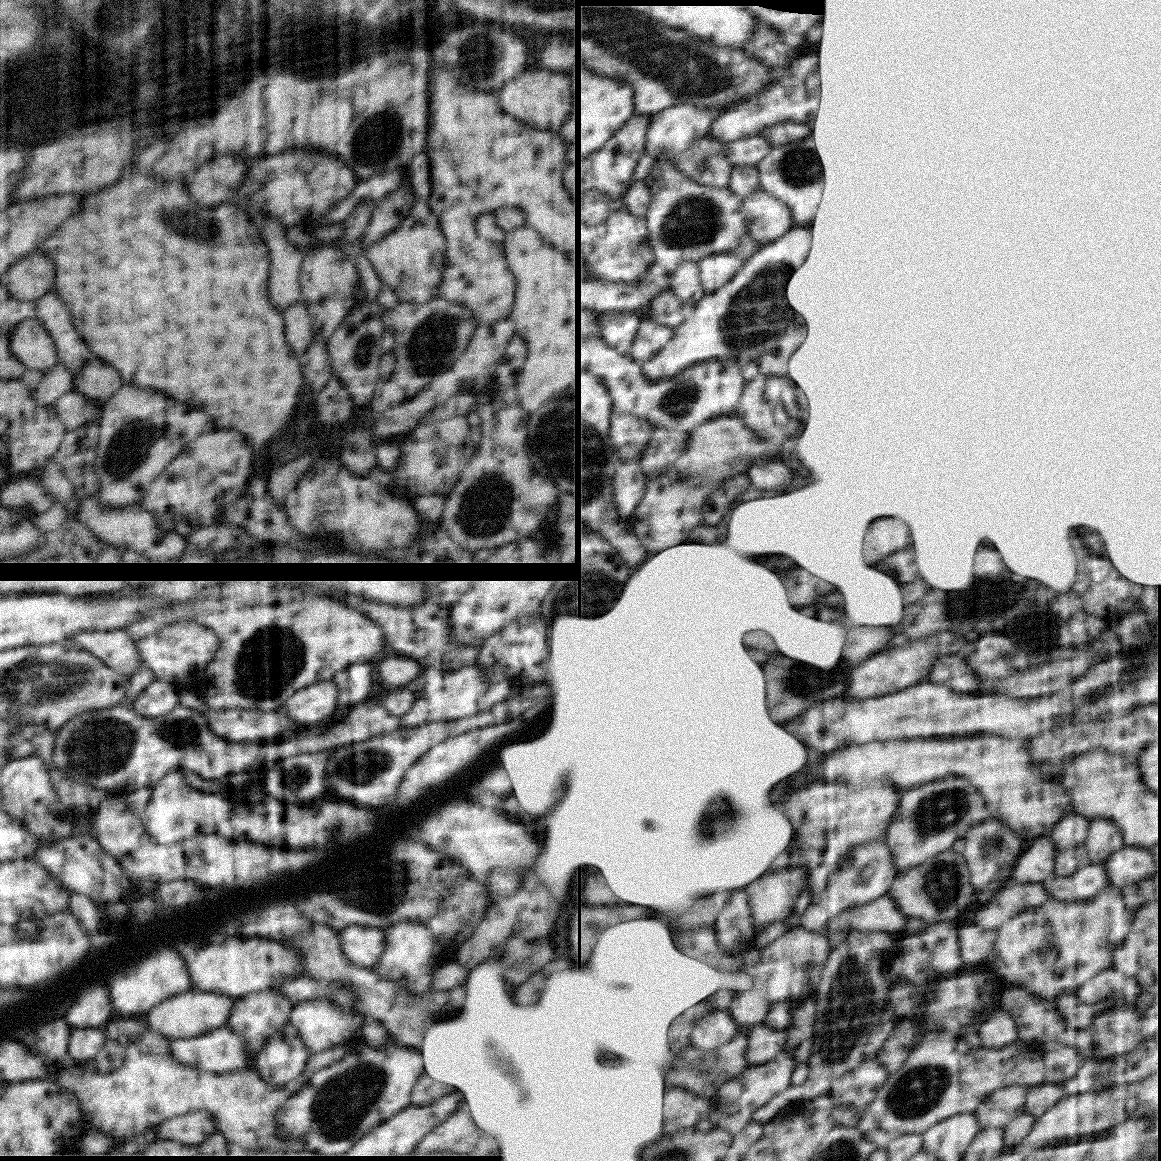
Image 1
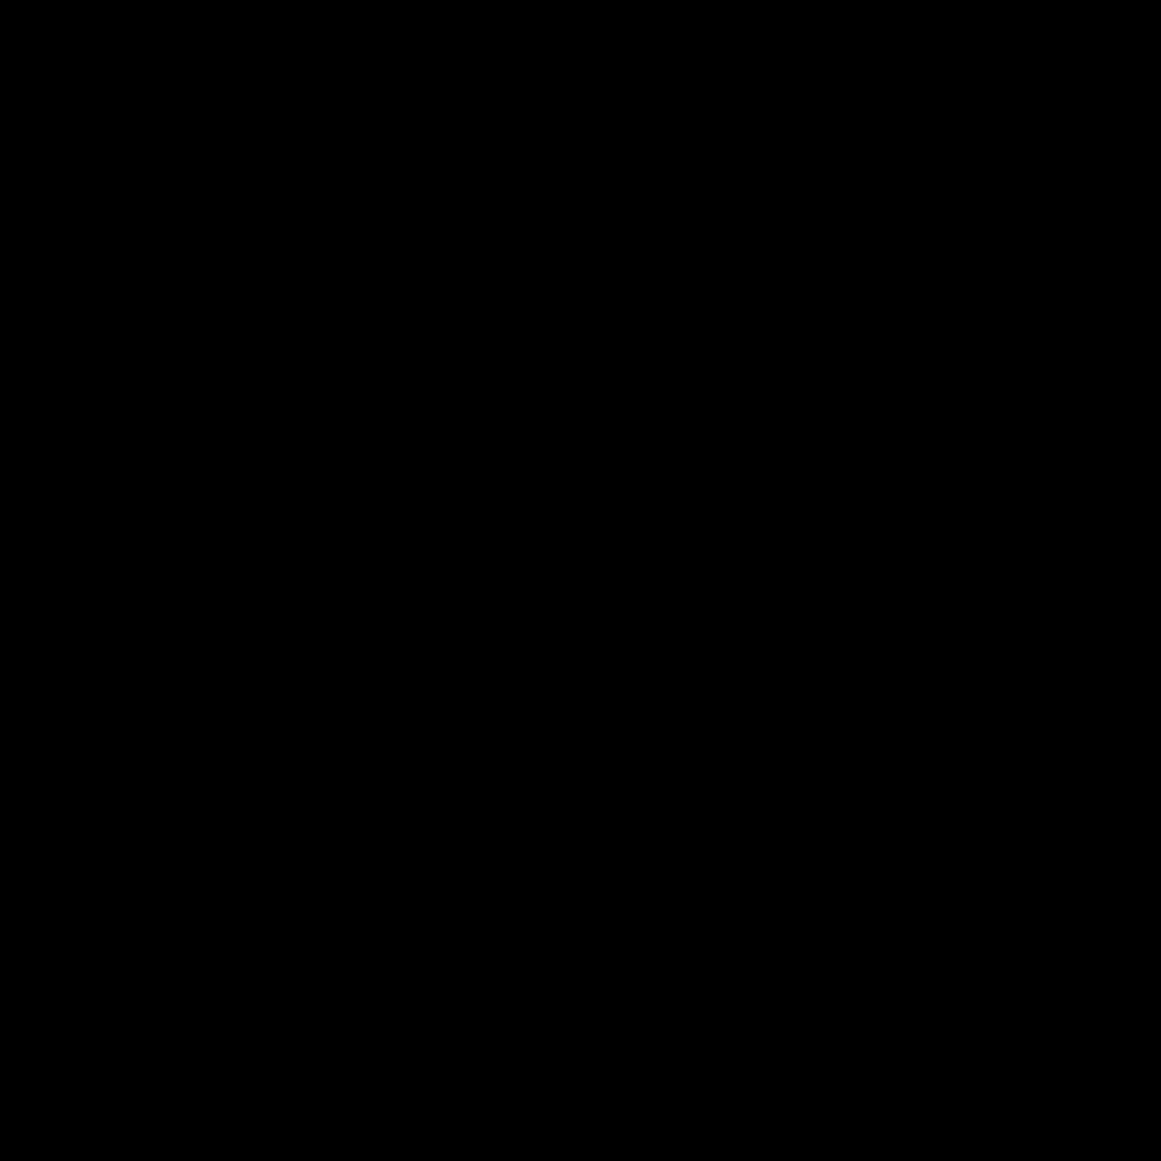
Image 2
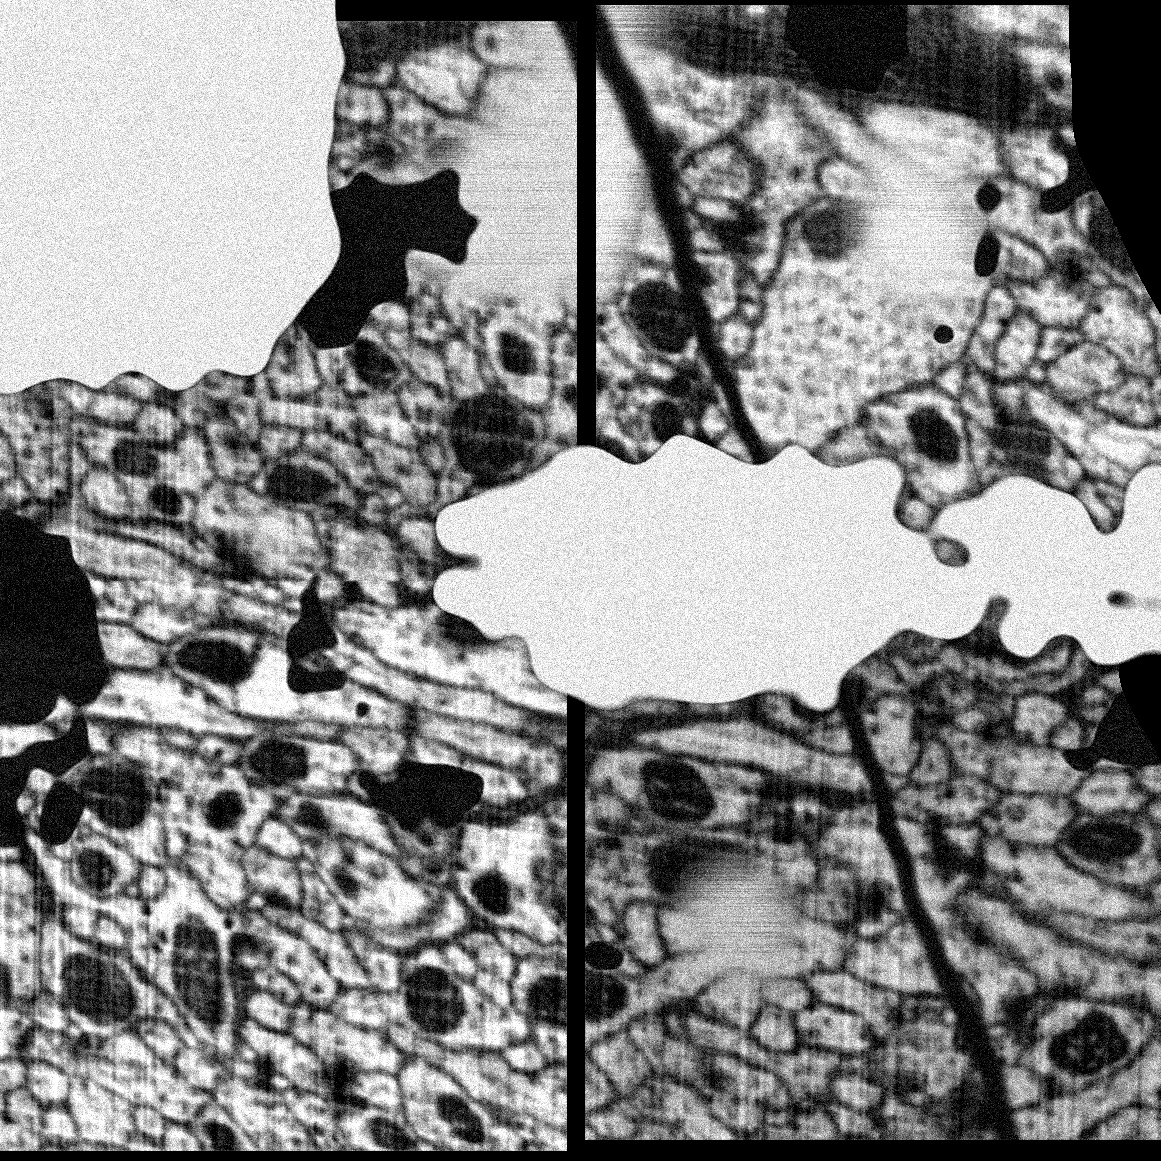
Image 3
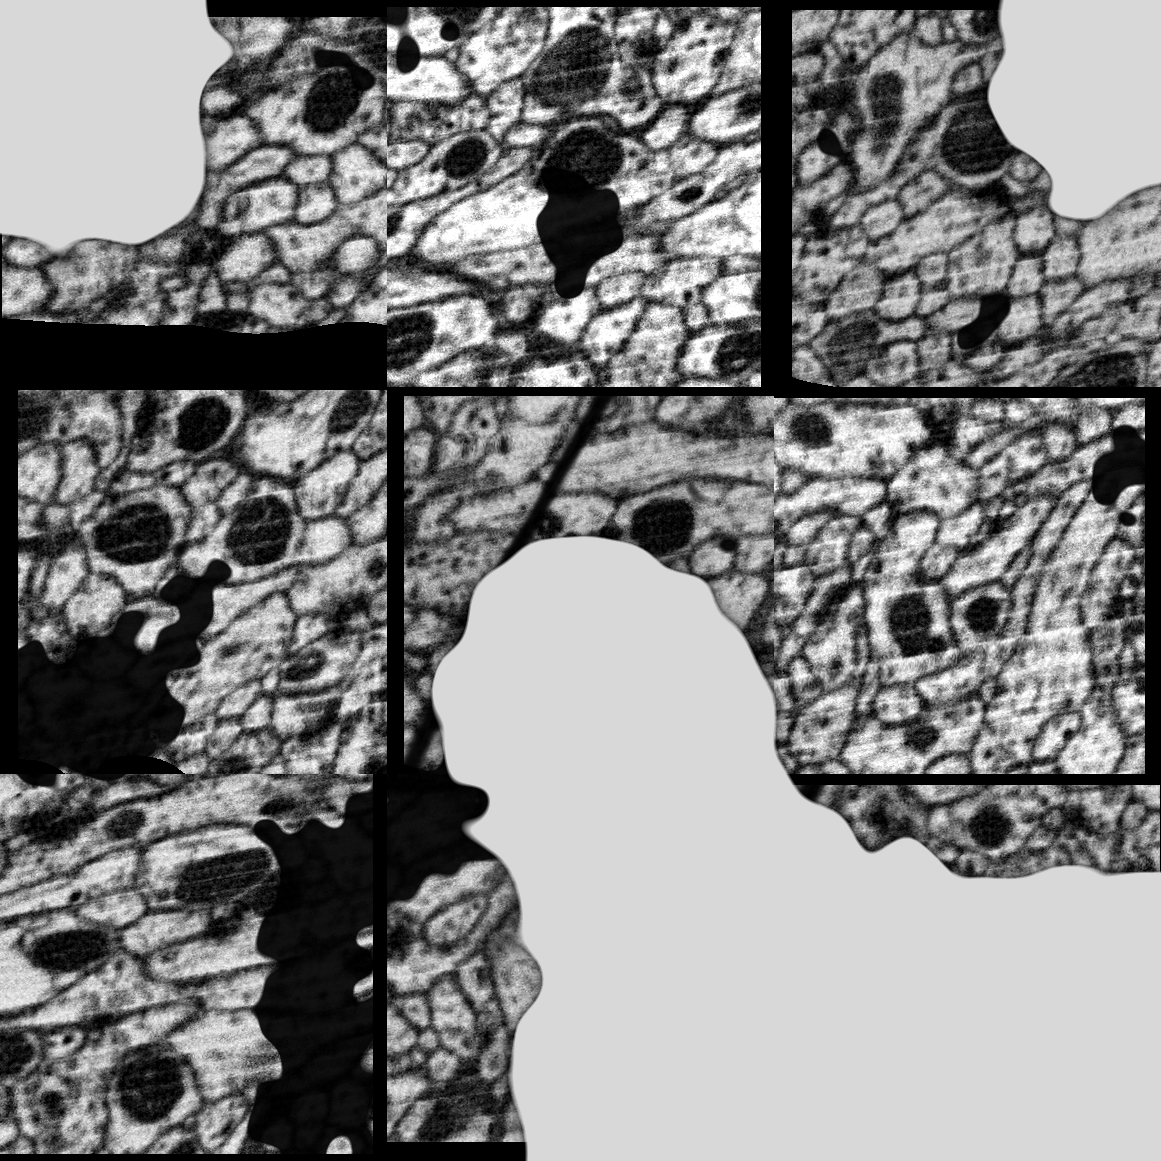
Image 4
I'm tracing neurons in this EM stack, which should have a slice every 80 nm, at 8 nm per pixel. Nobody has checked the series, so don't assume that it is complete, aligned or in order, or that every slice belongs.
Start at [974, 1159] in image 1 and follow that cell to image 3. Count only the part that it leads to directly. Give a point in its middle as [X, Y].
[59, 1127]

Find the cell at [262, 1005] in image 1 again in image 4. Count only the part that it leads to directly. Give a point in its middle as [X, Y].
[303, 170]

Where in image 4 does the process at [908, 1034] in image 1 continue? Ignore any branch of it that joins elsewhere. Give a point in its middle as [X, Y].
[925, 188]

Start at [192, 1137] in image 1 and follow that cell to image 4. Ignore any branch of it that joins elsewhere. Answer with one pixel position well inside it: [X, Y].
[242, 260]

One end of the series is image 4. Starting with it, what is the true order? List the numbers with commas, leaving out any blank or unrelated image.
4, 3, 1

